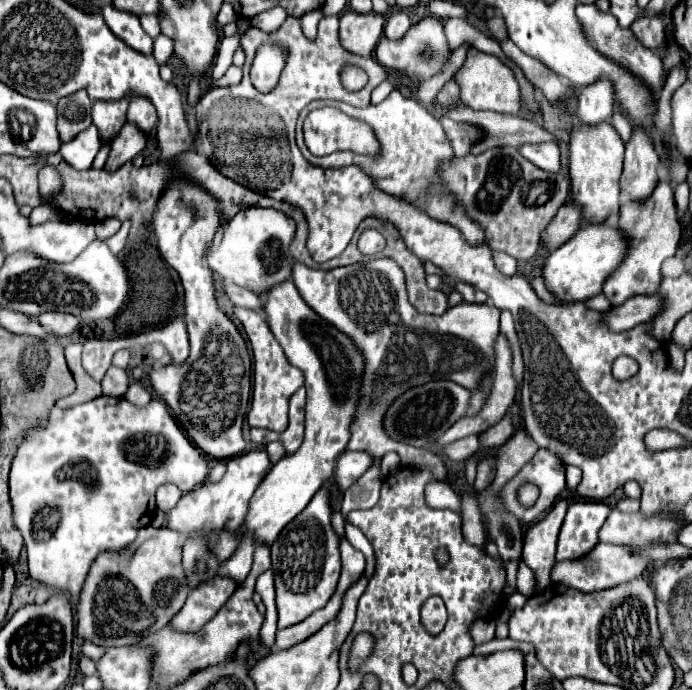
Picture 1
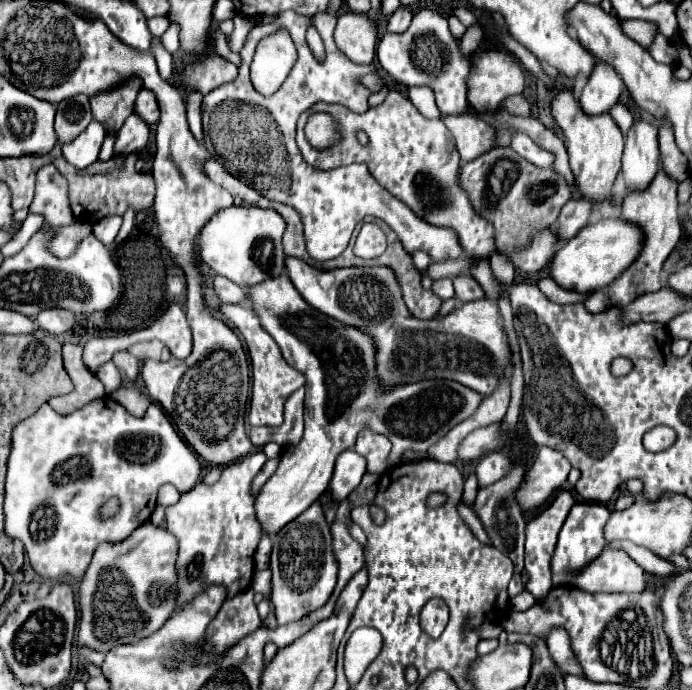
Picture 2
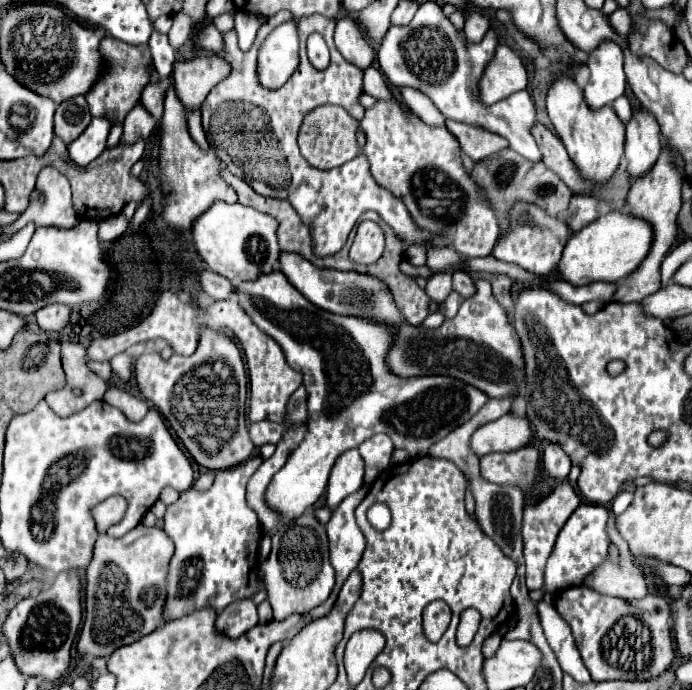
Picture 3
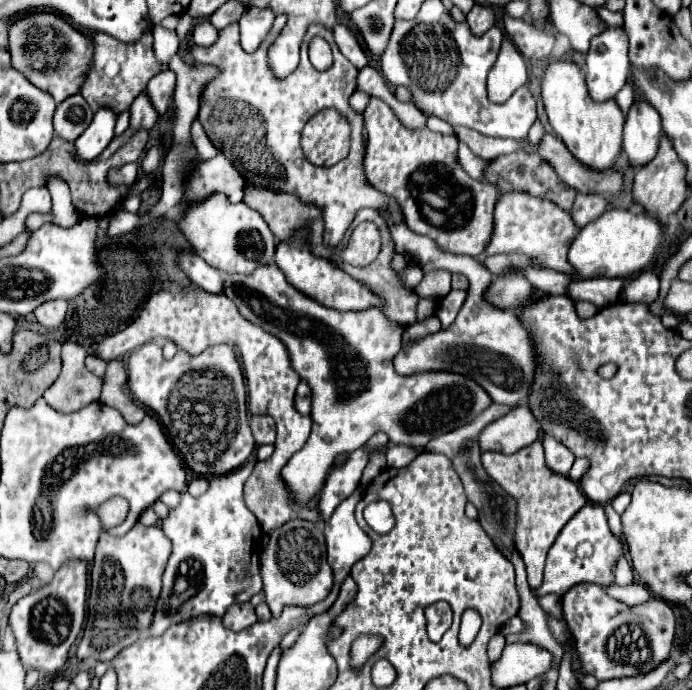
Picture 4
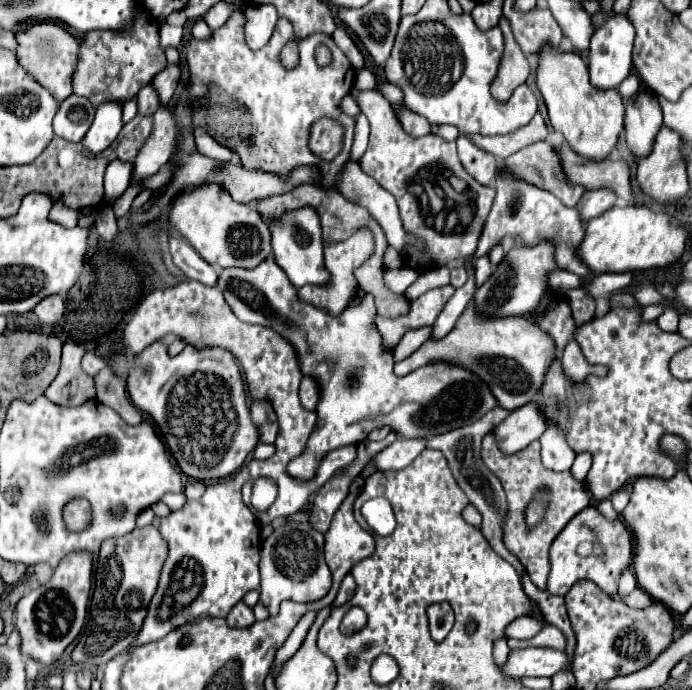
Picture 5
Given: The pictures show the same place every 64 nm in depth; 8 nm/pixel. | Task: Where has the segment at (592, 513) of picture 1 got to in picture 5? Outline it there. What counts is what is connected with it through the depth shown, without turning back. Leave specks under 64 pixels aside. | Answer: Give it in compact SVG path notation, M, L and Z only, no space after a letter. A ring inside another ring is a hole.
M588 506L584 508L584 512L578 512L574 518L572 518L572 524L568 524L568 528L564 528L564 532L560 532L560 536L552 542L552 548L550 548L550 574L548 574L548 590L550 594L558 594L558 596L564 596L574 582L578 580L592 580L594 584L598 584L606 594L616 594L618 588L616 588L616 582L618 582L618 576L622 574L624 568L628 568L632 562L632 536L628 532L628 528L616 520L616 522L608 522L600 512L598 508L594 506ZM584 528L588 528L592 532L592 554L590 556L580 556L576 552L576 548L582 544L582 542L588 542L588 536L584 536Z

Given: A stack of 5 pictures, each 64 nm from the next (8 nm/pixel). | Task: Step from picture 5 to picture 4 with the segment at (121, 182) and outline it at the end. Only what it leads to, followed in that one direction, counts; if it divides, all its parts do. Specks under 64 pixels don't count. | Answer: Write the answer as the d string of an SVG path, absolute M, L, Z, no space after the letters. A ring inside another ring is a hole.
M132 162L132 164L126 164L126 166L122 166L118 172L112 172L110 174L110 182L114 184L114 182L126 182L126 184L130 184L130 182L134 182L136 178L138 178L138 170L140 170L140 166L136 162Z

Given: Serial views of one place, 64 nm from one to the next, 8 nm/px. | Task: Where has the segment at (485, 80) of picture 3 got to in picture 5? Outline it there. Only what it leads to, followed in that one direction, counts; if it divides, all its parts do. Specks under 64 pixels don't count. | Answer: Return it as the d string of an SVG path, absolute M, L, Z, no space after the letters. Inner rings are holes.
M500 18L498 26L504 32L504 56L502 56L500 68L496 72L496 80L492 82L490 90L498 102L506 102L512 96L514 88L526 82L526 78L530 74L530 64L528 64L524 52L520 50L520 46L516 44L510 24L504 22L504 18Z

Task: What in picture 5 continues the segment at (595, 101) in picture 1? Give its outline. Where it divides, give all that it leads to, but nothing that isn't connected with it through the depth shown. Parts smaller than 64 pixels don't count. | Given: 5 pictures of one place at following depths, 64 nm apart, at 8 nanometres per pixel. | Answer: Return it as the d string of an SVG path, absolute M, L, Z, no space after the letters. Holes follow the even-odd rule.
M624 14L610 16L604 26L600 26L590 40L590 58L588 58L588 74L590 84L600 90L612 90L622 84L622 80L632 72L632 44L634 44L634 26L628 22Z

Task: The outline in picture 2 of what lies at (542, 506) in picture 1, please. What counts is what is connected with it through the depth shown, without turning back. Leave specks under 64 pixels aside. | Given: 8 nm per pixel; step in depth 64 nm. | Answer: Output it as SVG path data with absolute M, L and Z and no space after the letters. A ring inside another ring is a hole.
M538 448L524 480L516 490L516 502L522 512L532 512L544 506L550 496L560 490L568 478L570 462L552 448Z

